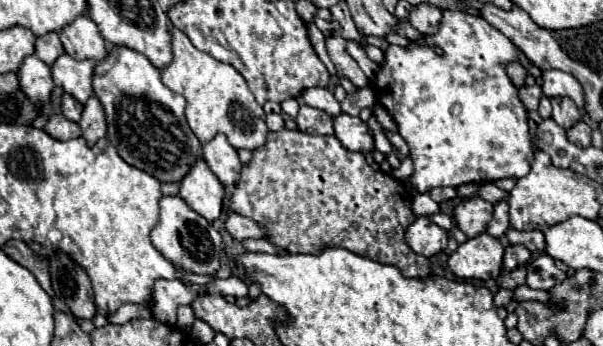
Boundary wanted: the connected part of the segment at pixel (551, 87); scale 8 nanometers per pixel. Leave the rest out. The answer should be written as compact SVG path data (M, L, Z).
M543 71L543 97L553 99L553 97L571 97L575 101L575 105L579 109L585 107L585 99L583 99L583 89L577 83L577 79L565 71Z

